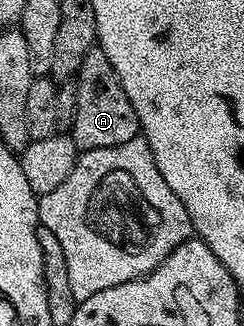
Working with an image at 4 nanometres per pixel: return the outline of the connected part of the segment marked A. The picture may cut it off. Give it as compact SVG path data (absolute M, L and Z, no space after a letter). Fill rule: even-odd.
M97 44L83 51L79 58L80 71L74 75L77 110L70 131L77 151L110 148L136 138L140 134L138 112L134 112L134 104L130 104L130 96L126 96L106 52L102 52L102 48Z

